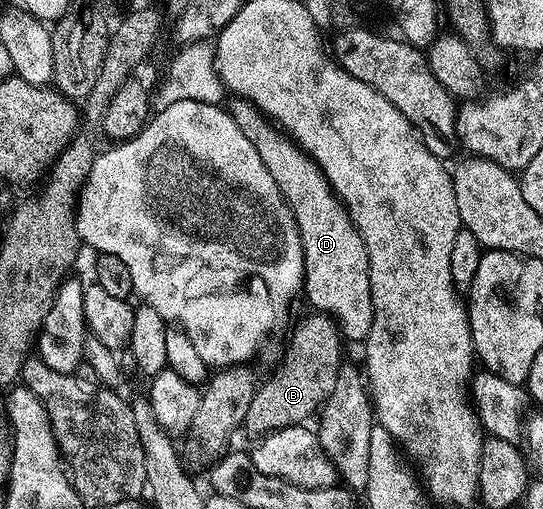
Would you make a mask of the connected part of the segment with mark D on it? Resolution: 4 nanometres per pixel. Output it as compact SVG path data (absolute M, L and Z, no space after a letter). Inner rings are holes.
M250 100L235 101L234 109L232 108L234 121L240 131L248 135L248 143L256 147L256 155L264 159L264 167L268 167L272 179L276 179L276 187L280 187L282 198L290 206L298 224L306 264L304 297L310 300L309 308L331 317L347 342L365 342L374 314L370 298L368 251L346 204L339 199L314 158L292 136L267 120Z

